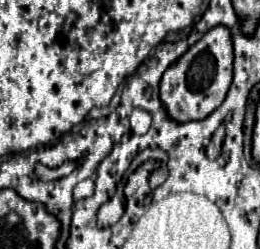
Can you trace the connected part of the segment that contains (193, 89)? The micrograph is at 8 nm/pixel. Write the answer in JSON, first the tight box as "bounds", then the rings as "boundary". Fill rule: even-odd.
{"bounds":[161,25,233,121],"boundary":[[[225,25],[209,29],[195,45],[191,45],[163,75],[161,101],[175,121],[205,119],[225,99],[233,77],[233,41]]]}

